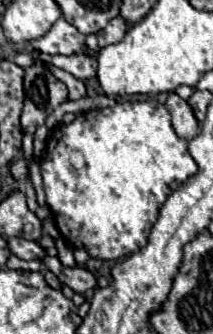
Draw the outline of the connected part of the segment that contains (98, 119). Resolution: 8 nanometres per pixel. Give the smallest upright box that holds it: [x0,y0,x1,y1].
[41,98,197,260]

